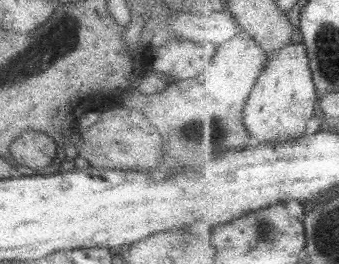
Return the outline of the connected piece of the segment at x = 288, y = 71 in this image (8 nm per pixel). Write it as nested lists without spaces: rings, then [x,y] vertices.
[[[304,43],[289,44],[268,56],[265,71],[259,76],[249,97],[249,105],[245,107],[244,123],[251,137],[261,143],[298,139],[305,136],[307,121],[314,118],[317,103],[320,103],[320,97],[309,63],[307,46]]]

